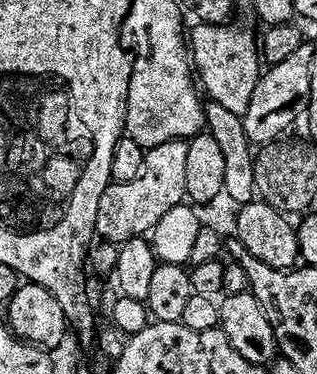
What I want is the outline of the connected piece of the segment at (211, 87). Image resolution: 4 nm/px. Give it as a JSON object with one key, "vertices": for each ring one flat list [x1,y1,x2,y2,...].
{"vertices":[[195,24,195,29,189,30,188,33,188,52,205,96,211,101,220,103,220,107,224,107,227,111,240,115,244,111,248,111,252,91,260,76,260,68,258,69,260,41,252,30,234,24]]}

